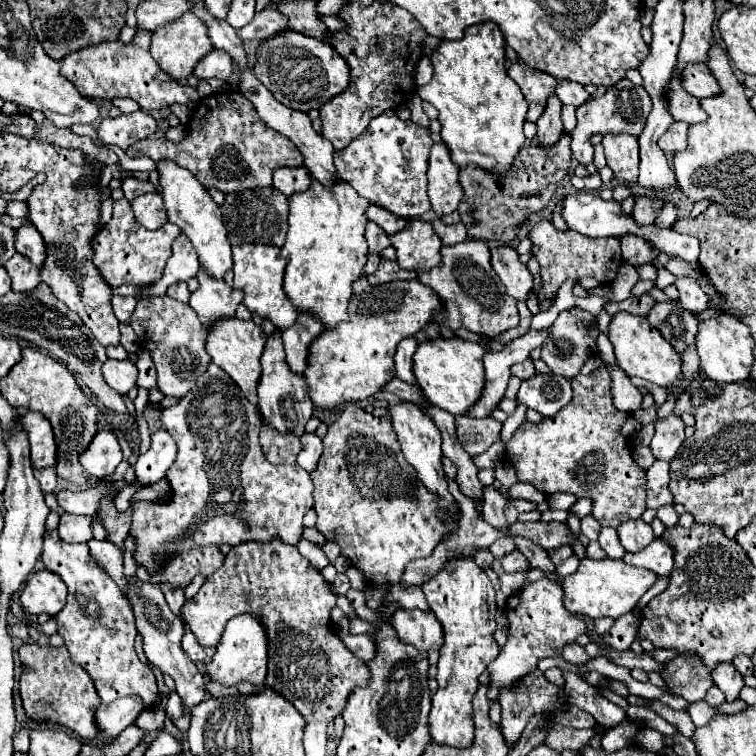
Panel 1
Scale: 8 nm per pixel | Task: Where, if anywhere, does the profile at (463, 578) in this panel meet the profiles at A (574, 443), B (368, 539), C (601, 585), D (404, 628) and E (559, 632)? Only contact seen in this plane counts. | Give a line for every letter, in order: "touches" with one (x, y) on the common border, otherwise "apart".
A: apart
B: touches (425, 599)
C: apart
D: touches (441, 626)
E: touches (493, 659)

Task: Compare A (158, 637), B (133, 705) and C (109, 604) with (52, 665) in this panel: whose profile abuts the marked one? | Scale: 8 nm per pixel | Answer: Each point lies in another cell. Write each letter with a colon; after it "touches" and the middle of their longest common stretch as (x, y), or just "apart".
A: apart
B: touches (94, 719)
C: touches (85, 672)

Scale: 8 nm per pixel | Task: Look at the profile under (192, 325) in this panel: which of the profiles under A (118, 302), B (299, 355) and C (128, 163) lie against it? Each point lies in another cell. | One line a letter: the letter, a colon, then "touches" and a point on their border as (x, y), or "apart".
A: touches (132, 312)
B: apart
C: apart

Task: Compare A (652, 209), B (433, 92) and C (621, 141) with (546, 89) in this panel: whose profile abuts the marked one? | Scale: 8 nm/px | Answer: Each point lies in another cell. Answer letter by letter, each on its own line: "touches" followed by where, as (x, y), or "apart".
A: apart
B: touches (520, 89)
C: apart

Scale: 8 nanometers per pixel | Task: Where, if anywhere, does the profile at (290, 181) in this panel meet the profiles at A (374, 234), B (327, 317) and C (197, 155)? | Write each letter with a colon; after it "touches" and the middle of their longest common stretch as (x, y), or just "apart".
A: apart
B: touches (304, 190)
C: touches (283, 166)

